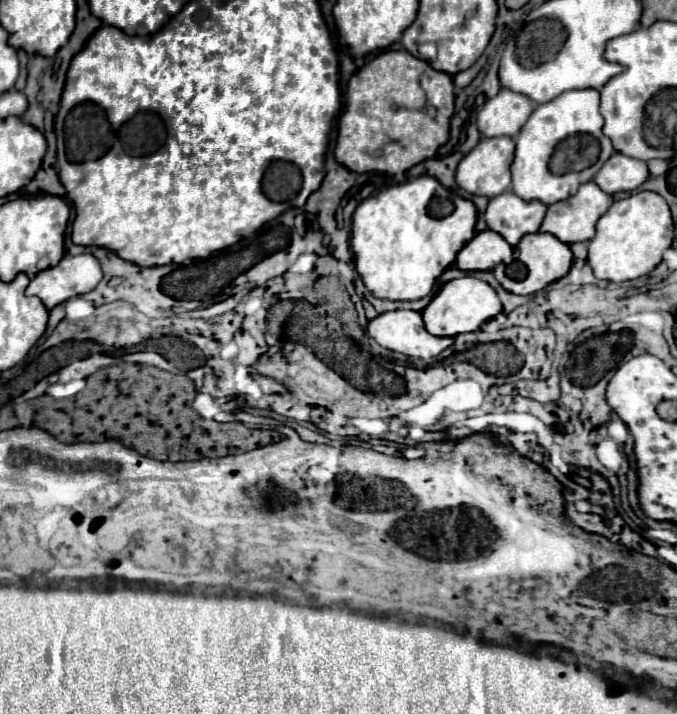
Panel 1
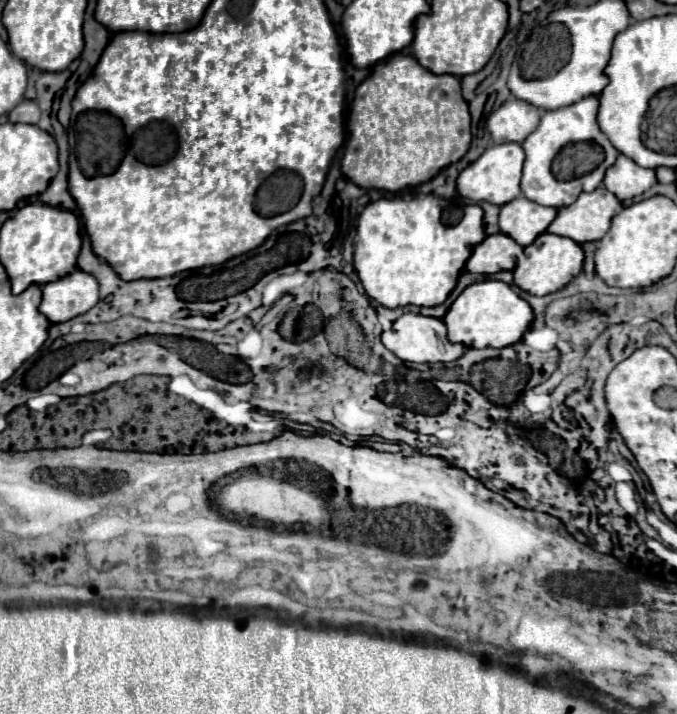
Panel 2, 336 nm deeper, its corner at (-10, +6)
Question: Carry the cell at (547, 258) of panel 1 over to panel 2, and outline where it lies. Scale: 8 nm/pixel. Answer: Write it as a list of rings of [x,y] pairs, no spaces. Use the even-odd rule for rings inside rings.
[[[542,233],[532,245],[524,249],[524,257],[514,267],[514,285],[532,295],[546,295],[562,289],[582,271],[584,251],[576,241],[568,237],[558,237],[552,233]]]

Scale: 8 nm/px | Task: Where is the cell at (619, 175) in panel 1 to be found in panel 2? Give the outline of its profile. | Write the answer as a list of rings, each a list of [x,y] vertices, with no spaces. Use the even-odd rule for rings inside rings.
[[[618,155],[618,161],[606,171],[606,177],[602,183],[620,201],[624,201],[624,199],[642,195],[646,189],[650,189],[656,183],[656,171],[642,169],[640,165],[630,161],[630,157]]]

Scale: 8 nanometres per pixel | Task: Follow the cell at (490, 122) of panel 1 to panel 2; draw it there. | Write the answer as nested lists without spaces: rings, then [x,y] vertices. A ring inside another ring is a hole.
[[[510,97],[488,117],[486,125],[494,143],[522,143],[538,127],[538,121],[540,111],[534,105]]]

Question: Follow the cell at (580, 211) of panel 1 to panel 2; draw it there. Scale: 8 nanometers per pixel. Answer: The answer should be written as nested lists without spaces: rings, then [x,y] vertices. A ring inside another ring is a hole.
[[[606,187],[582,193],[572,205],[558,209],[556,219],[548,231],[554,235],[570,237],[576,243],[600,241],[610,229],[612,217],[622,209],[622,203]]]

